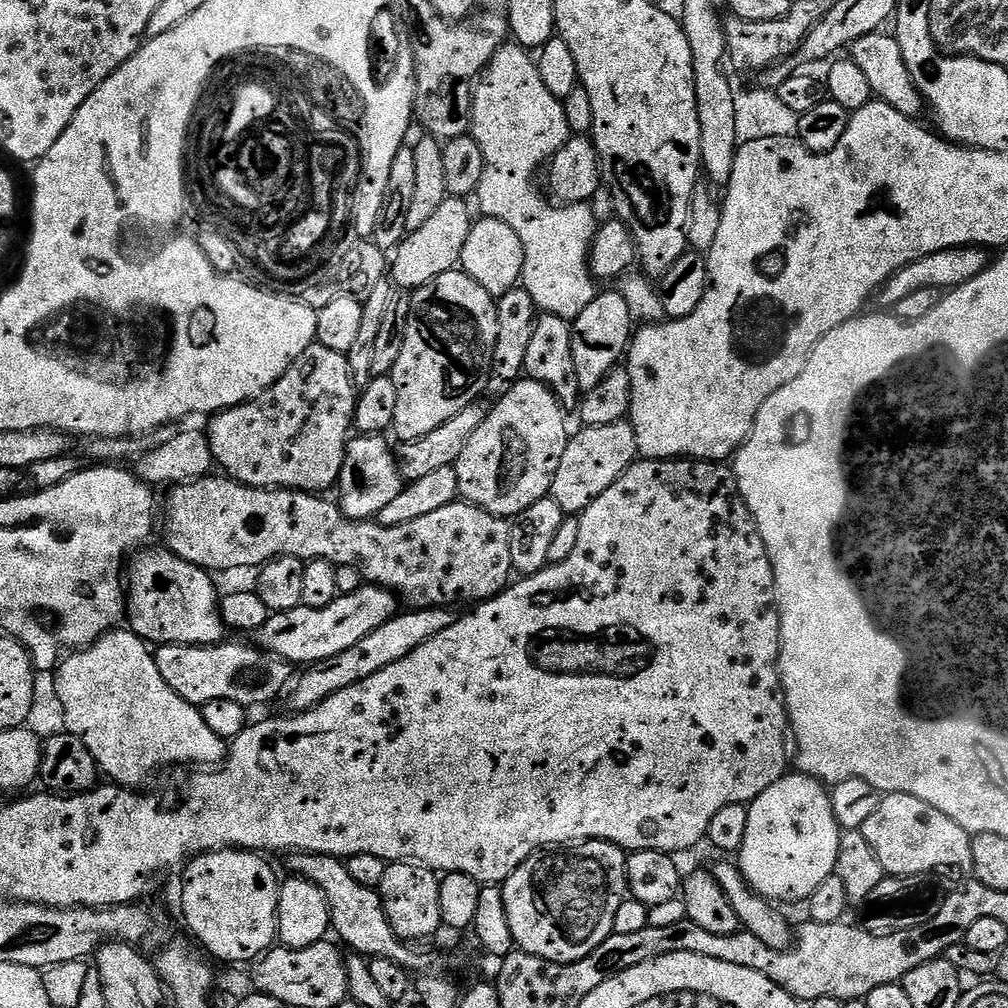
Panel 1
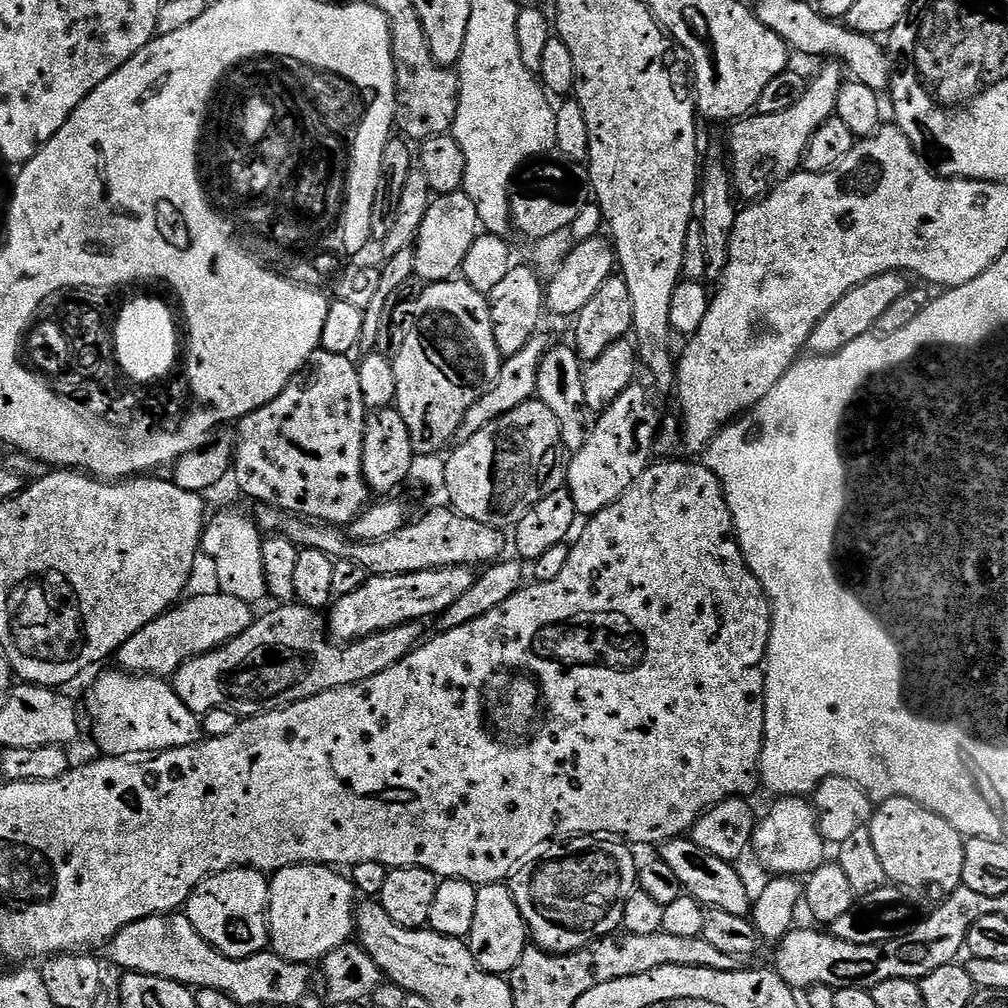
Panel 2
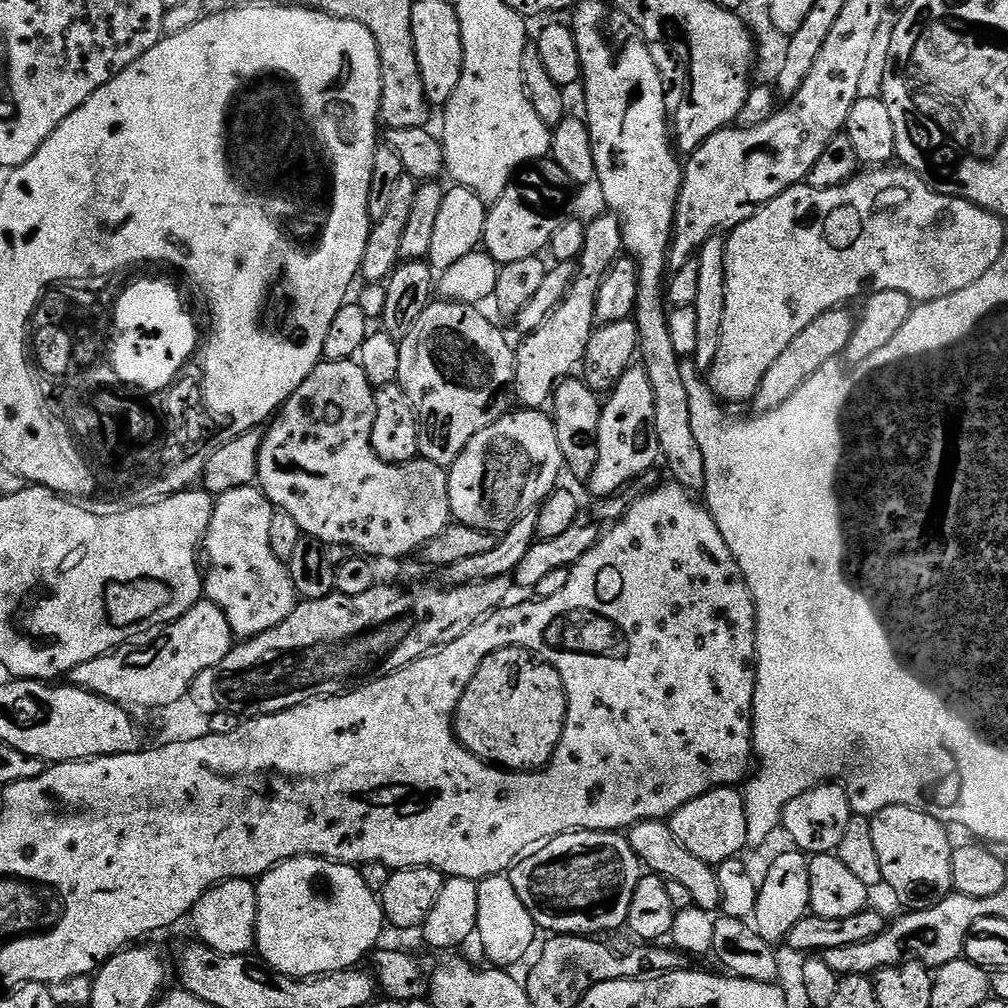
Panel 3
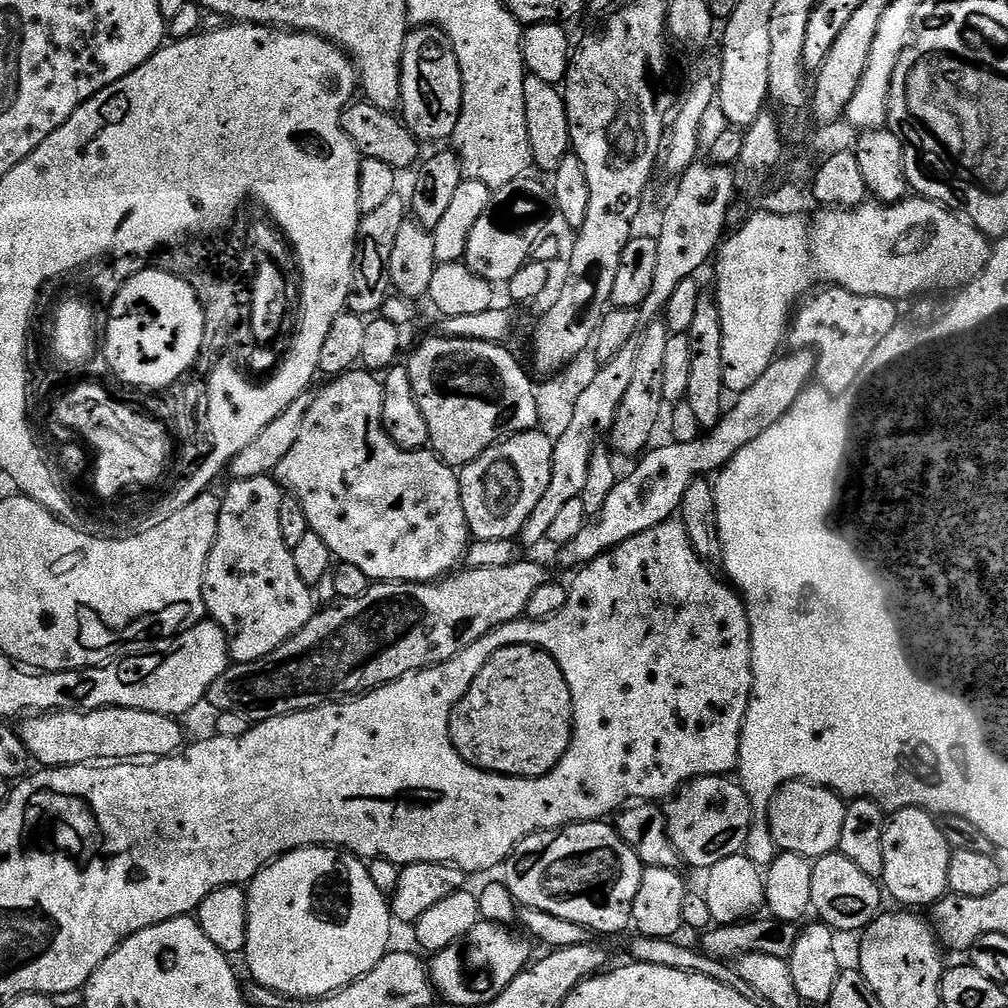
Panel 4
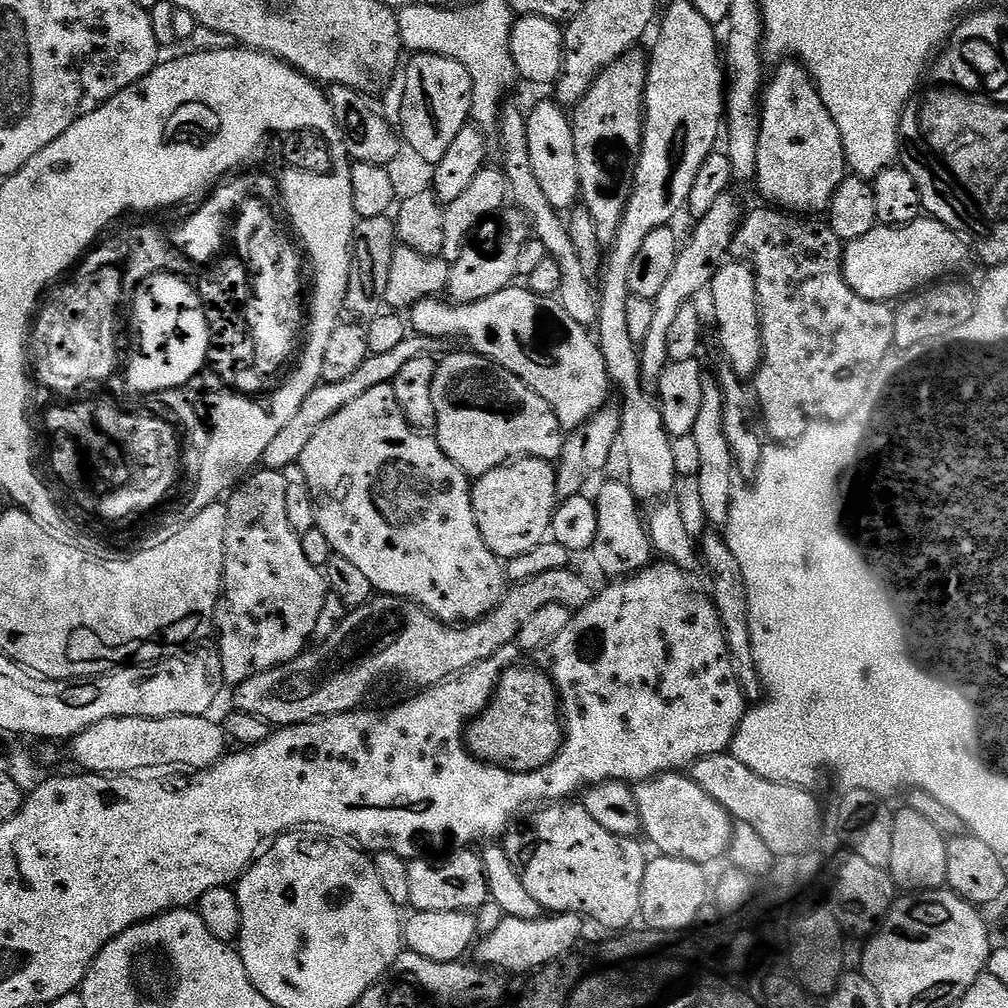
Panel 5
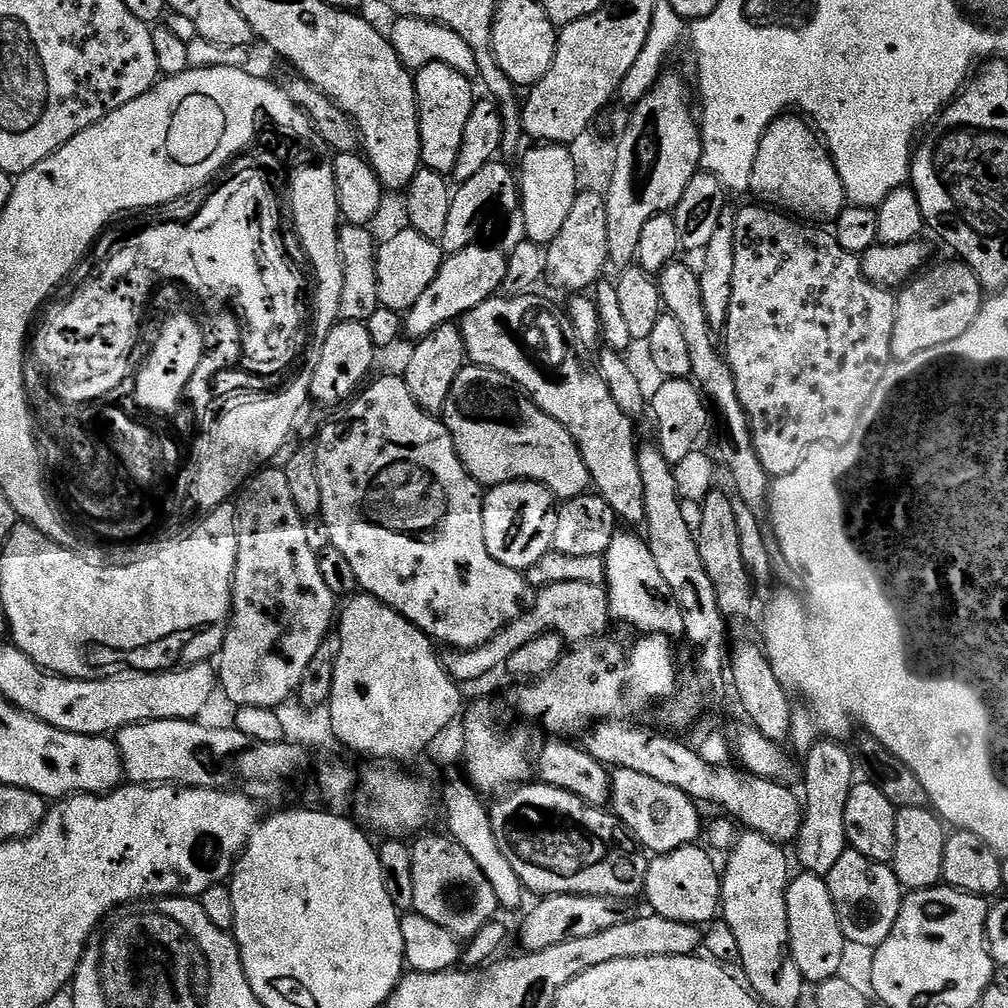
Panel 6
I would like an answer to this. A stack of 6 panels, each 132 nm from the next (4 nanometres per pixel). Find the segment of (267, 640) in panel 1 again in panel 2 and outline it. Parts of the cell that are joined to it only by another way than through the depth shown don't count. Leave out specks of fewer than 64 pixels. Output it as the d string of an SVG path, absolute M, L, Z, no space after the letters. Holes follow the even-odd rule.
M466 564L410 574L369 575L358 590L339 597L331 605L326 616L327 631L331 639L337 642L351 642L403 624L427 621L427 616L439 618L450 606L454 606L454 602L458 602L458 598L462 598L462 594L466 594L466 590L470 590L470 586L476 584L477 579L477 573Z

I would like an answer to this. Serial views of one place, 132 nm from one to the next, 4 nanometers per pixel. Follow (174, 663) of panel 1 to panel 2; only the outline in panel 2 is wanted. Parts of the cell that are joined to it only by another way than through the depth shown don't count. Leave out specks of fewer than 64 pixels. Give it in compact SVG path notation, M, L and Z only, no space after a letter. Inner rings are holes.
M299 602L273 609L265 616L257 615L238 638L181 664L170 683L190 711L202 718L210 710L226 707L247 718L335 688L366 682L366 678L382 674L382 670L409 656L425 635L425 625L417 622L375 632L364 640L337 642L330 638L325 617L317 609Z

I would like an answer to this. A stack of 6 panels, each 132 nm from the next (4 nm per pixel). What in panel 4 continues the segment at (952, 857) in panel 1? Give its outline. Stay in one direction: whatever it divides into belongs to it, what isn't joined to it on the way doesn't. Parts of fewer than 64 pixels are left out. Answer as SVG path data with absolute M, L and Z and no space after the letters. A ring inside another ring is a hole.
M901 808L893 811L887 817L882 834L882 884L887 895L889 892L900 903L897 905L907 906L912 910L924 910L920 908L935 906L949 891L948 875L952 854L953 849L949 848L944 832L933 813L925 812L923 808Z

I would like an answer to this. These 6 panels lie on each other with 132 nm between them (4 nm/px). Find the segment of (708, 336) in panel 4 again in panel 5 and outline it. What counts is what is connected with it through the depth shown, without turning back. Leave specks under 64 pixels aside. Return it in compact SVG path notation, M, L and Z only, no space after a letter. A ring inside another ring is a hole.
M701 379L698 418L695 419L692 427L692 437L699 451L699 466L694 477L694 483L696 483L696 492L700 495L700 508L704 511L705 518L712 523L709 525L712 526L723 526L728 523L728 505L734 495L734 487L732 488L734 461L732 451L722 430L723 413L724 396L720 391L719 383L715 379Z

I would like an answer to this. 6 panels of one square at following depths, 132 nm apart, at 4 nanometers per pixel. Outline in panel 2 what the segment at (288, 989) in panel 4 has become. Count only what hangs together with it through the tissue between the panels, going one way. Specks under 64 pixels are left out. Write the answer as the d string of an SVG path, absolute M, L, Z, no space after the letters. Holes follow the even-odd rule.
M291 864L271 877L268 886L268 934L271 951L291 964L309 966L323 961L338 946L349 943L356 931L358 893L343 871L326 864Z

